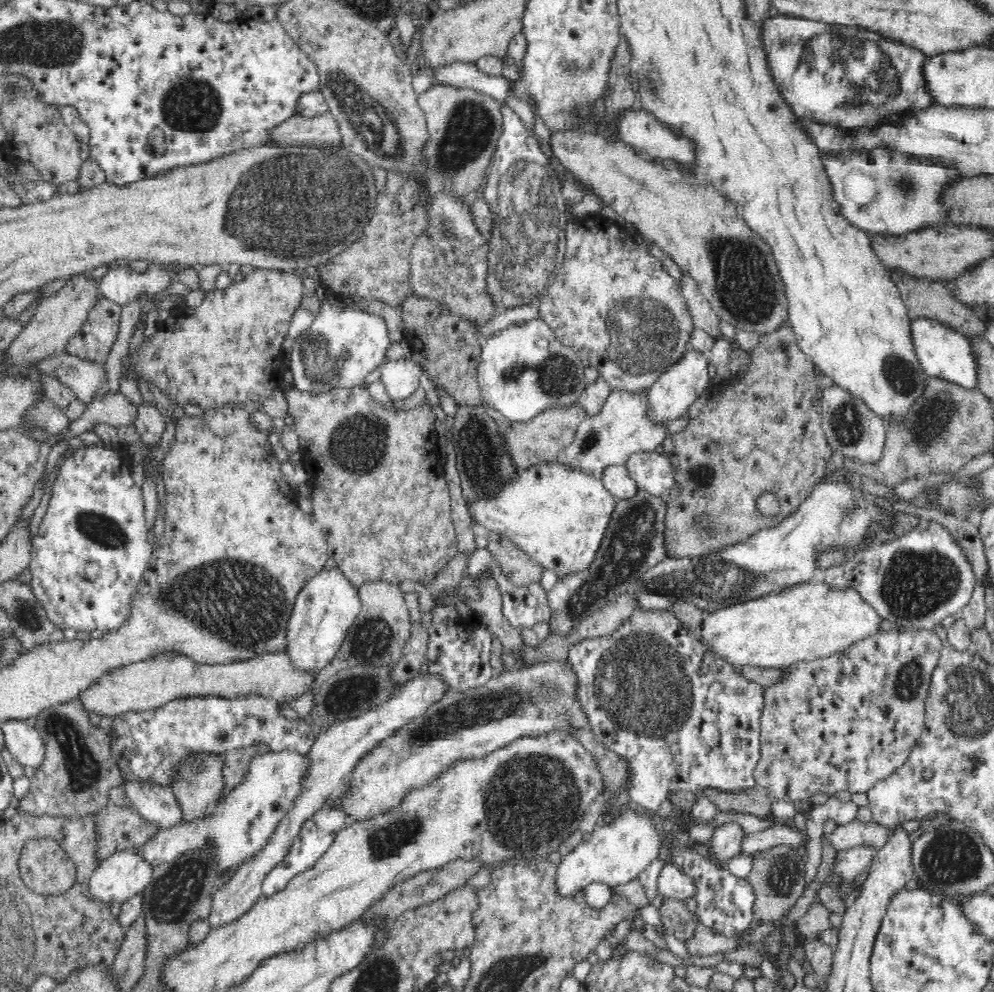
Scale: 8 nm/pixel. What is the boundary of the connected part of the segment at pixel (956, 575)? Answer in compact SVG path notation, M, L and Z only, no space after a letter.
M921 520L897 540L854 553L823 576L832 587L856 587L882 620L896 624L900 630L934 629L947 616L958 616L977 584L962 544L946 525L934 520Z

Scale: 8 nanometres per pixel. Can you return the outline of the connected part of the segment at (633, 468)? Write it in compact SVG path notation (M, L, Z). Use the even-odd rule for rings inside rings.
M640 451L631 454L624 465L638 487L666 498L673 482L670 461L663 453Z

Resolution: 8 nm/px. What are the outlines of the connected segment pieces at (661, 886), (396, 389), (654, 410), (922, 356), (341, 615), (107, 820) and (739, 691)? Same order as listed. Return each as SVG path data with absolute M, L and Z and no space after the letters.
M666 863L662 866L657 885L659 893L663 896L674 899L690 900L696 898L697 887L694 880L678 870L673 863Z
M412 360L386 362L380 366L380 381L391 401L403 401L416 392L420 384L420 368Z
M692 347L686 348L683 355L674 361L649 388L650 417L654 421L665 421L666 419L676 420L679 416L708 389L710 376L710 353L700 352Z
M913 320L914 345L918 359L931 377L947 380L958 387L978 392L978 357L972 339L934 320Z
M338 568L332 570L319 570L296 598L292 616L288 620L286 632L286 649L294 665L302 669L314 669L318 672L324 668L338 652L351 624L361 611L362 601L350 579Z
M109 803L97 814L98 835L98 857L105 860L113 852L126 847L138 847L146 844L148 840L154 838L158 828L154 821L145 820L133 807L118 807L116 804Z
M634 610L629 619L622 623L613 633L606 636L588 638L572 647L567 656L567 666L575 674L575 702L583 712L587 720L588 728L606 752L610 751L626 761L626 771L628 771L628 782L625 791L632 799L634 806L650 812L651 819L658 817L660 820L671 824L678 824L681 831L687 832L690 823L686 821L690 812L683 811L681 807L674 806L668 800L668 794L672 792L697 792L697 793L736 793L756 786L754 783L754 766L760 760L760 730L759 716L763 707L762 685L748 681L744 676L740 676L722 655L714 654L714 649L707 648L707 644L700 640L697 634L684 630L674 613L662 612L661 610Z

